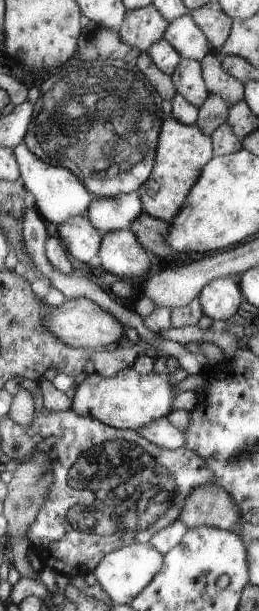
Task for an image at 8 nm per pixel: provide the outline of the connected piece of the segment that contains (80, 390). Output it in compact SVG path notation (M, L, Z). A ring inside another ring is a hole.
M125 368L111 377L103 377L89 369L76 385L71 409L82 416L91 416L101 423L122 430L135 430L156 419L167 417L173 403L173 388L179 381L178 375L139 373Z

